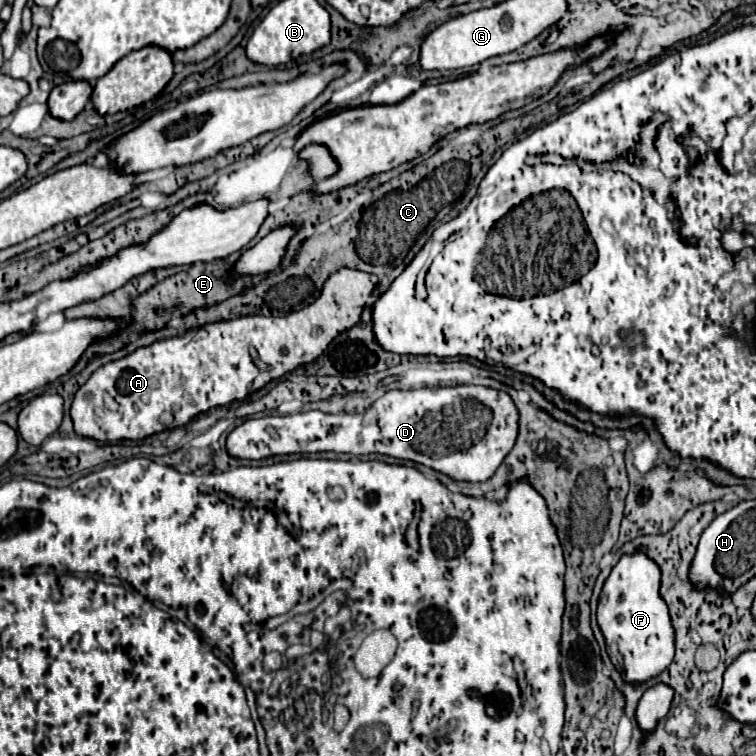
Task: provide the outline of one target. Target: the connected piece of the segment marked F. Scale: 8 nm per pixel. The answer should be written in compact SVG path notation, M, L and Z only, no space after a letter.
M636 550L624 554L604 582L598 602L598 624L606 638L608 654L624 672L624 678L634 684L658 676L674 660L676 630L672 626L668 604L660 596L660 578L660 566L644 552Z

